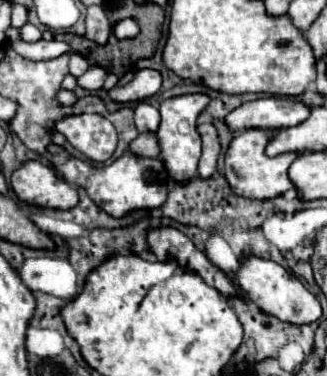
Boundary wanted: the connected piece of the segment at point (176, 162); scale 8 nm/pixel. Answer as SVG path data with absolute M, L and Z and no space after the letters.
M184 94L178 98L168 98L160 104L160 128L156 132L160 144L160 158L170 174L170 178L178 184L186 184L196 176L196 166L202 152L202 140L196 132L196 118L206 108L208 96L206 94Z

